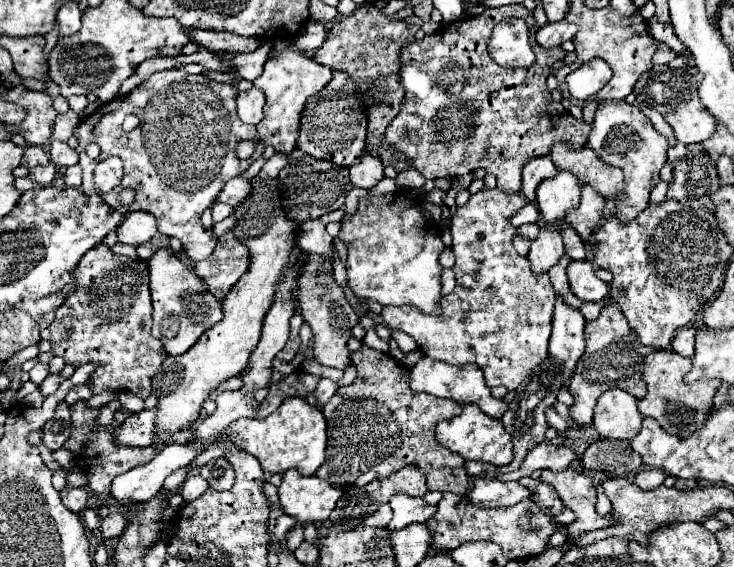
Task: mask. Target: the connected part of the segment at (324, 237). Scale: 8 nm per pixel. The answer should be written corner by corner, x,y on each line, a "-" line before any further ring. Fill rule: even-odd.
308,220
300,224
298,230
298,248
304,252
312,252
312,254
320,254
328,260
334,262
332,256
332,238
328,236
324,224
320,220

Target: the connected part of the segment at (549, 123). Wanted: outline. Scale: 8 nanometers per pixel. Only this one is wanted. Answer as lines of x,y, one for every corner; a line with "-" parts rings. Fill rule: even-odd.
522,4
488,8
484,14
448,24
440,34
414,40
400,54
400,80
406,88
400,114
384,134
380,158
398,172
408,162
428,180
456,178
484,168
496,176
498,188
512,194
520,190
522,168
532,156
546,156
556,142
580,142
582,132
588,142
592,124
570,116
560,102
552,100
546,88
556,52
542,48
534,40
534,16
-
502,18
522,18
530,28
530,46
536,62
530,68
500,68
492,62
486,46
494,24
-
392,144
404,152
408,162
392,158

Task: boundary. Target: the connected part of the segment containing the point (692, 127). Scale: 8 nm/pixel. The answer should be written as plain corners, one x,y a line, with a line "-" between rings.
654,66
640,76
640,80
634,86
634,94
638,96
638,100
642,104
646,104
646,106
658,110
662,116
666,116
666,122
672,126
674,136
680,144
686,144
686,146
700,144
716,132
714,118
700,102
698,84
684,70
674,70
668,66

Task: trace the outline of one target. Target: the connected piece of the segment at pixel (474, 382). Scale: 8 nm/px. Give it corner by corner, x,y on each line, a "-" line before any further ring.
422,356
422,358
418,360
418,364
410,368
410,388
412,388
414,392
428,392
428,394
440,396
440,398
446,396
446,398
456,400
458,404
478,404
480,410
482,410
486,416
492,416
492,418
498,418
498,420
500,420
500,416
504,416
504,412
508,410
508,402
496,400
496,398
490,394
490,388
486,386
486,380
484,380
484,374
482,374
482,370
480,370
476,364
452,366
452,364
446,364
446,362
440,362
440,360

